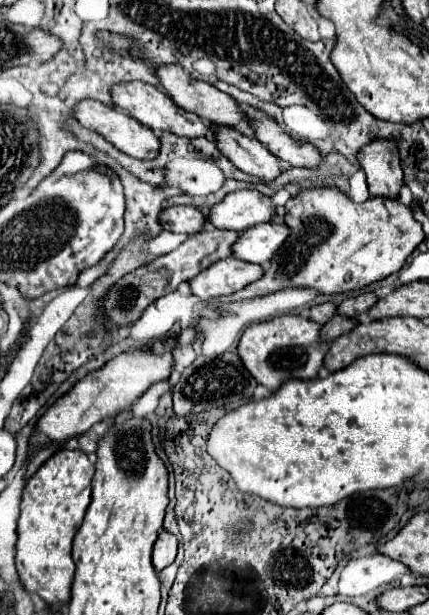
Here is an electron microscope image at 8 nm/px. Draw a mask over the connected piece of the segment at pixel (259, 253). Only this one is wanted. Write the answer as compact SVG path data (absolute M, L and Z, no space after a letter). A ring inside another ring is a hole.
M261 223L239 235L233 253L241 261L267 265L287 237L289 227L285 223Z

